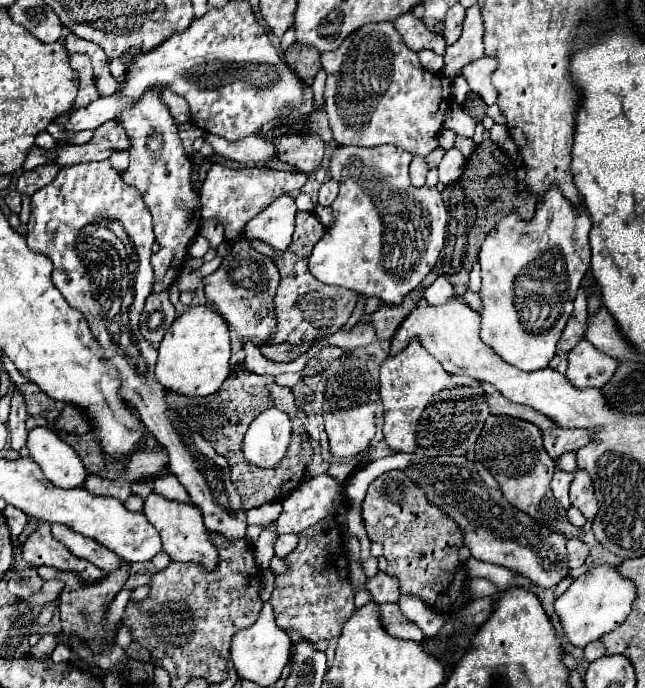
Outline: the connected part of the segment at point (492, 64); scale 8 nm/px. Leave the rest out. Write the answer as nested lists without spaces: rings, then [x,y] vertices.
[[[483,57],[471,65],[467,65],[467,69],[463,69],[463,77],[469,83],[469,89],[473,93],[477,93],[487,105],[493,105],[497,99],[497,91],[491,85],[491,71],[497,67],[497,61],[491,57]]]

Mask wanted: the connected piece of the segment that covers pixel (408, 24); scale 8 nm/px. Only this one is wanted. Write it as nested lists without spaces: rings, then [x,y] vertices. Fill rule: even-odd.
[[[411,11],[399,15],[395,21],[393,21],[395,29],[399,31],[399,35],[403,37],[403,43],[413,49],[413,51],[421,51],[421,49],[433,49],[437,55],[443,55],[445,53],[445,39],[441,35],[435,35],[431,33],[421,19],[417,19]]]

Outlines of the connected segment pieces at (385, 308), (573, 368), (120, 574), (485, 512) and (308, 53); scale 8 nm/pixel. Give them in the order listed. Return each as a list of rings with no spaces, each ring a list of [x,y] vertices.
[[[429,273],[421,283],[419,283],[419,287],[415,287],[405,299],[403,299],[403,303],[399,303],[399,305],[379,305],[379,309],[371,315],[371,327],[375,329],[375,335],[377,335],[377,339],[379,341],[385,341],[385,339],[391,339],[393,337],[393,333],[395,333],[395,329],[399,327],[399,323],[403,321],[403,317],[407,315],[407,311],[411,311],[417,303],[419,303],[419,299],[421,299],[421,293],[425,291],[425,287],[427,285],[431,285],[433,281],[435,281],[435,277],[437,277],[437,273]]]
[[[579,341],[569,351],[567,379],[575,387],[601,387],[617,369],[617,361],[595,349],[589,341]]]
[[[123,561],[123,565],[119,569],[107,573],[107,577],[103,577],[103,581],[99,581],[99,585],[83,585],[79,581],[79,577],[75,577],[75,573],[60,571],[52,567],[41,566],[37,571],[45,581],[49,579],[63,579],[65,581],[65,589],[59,597],[59,601],[61,601],[61,605],[59,605],[61,627],[63,627],[65,635],[75,633],[75,635],[83,637],[93,651],[99,651],[103,645],[109,645],[115,639],[115,631],[107,633],[103,629],[103,613],[105,613],[107,603],[123,589],[123,585],[129,577],[129,563],[127,561]]]
[[[391,453],[387,457],[361,463],[345,481],[345,497],[351,507],[359,509],[365,499],[369,483],[387,471],[401,469],[427,493],[427,499],[443,509],[447,517],[451,517],[463,533],[463,545],[471,551],[471,555],[485,563],[503,565],[507,569],[517,571],[519,575],[529,577],[539,587],[555,587],[563,577],[569,575],[567,553],[565,553],[565,537],[559,533],[551,533],[547,527],[537,525],[531,517],[515,509],[505,501],[501,491],[489,489],[479,477],[475,463],[467,457],[441,455],[441,457],[425,457],[419,453]]]
[[[293,43],[285,53],[283,53],[283,57],[285,57],[285,61],[293,67],[293,69],[297,69],[299,73],[299,77],[305,81],[305,85],[311,85],[313,83],[313,77],[315,77],[315,73],[319,71],[319,51],[317,49],[307,49],[307,45],[297,45],[297,43]]]

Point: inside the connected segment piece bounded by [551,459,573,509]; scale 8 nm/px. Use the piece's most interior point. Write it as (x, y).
(561, 479)

